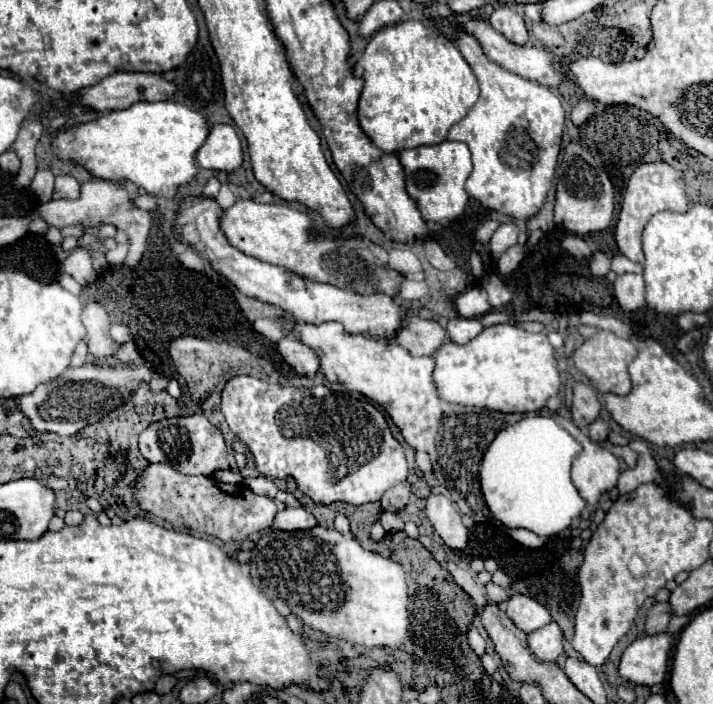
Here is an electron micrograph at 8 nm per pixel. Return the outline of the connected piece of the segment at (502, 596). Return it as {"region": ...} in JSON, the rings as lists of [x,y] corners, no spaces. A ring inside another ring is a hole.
{"region":[[[488,583],[488,585],[486,585],[486,593],[488,593],[488,599],[490,599],[492,603],[502,603],[502,601],[508,599],[508,591],[502,589],[500,585],[494,585],[494,583]]]}

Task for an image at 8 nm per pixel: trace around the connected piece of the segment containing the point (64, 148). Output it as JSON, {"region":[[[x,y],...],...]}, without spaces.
{"region":[[[142,101],[58,131],[52,139],[52,151],[58,159],[80,165],[92,177],[132,181],[152,195],[174,197],[180,185],[196,177],[194,155],[206,137],[208,121],[204,113],[174,101]]]}

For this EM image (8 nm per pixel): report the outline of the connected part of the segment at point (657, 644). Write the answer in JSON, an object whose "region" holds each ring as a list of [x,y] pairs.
{"region":[[[666,633],[638,637],[620,659],[620,677],[632,685],[658,685],[668,673],[668,653],[672,647],[672,637]]]}

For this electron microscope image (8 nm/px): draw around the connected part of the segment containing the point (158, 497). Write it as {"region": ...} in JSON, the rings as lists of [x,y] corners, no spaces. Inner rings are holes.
{"region":[[[148,465],[140,471],[134,497],[144,511],[150,511],[176,527],[218,537],[224,543],[240,543],[256,531],[270,529],[276,517],[276,503],[252,493],[246,485],[226,485],[214,477],[182,475],[170,465]]]}

